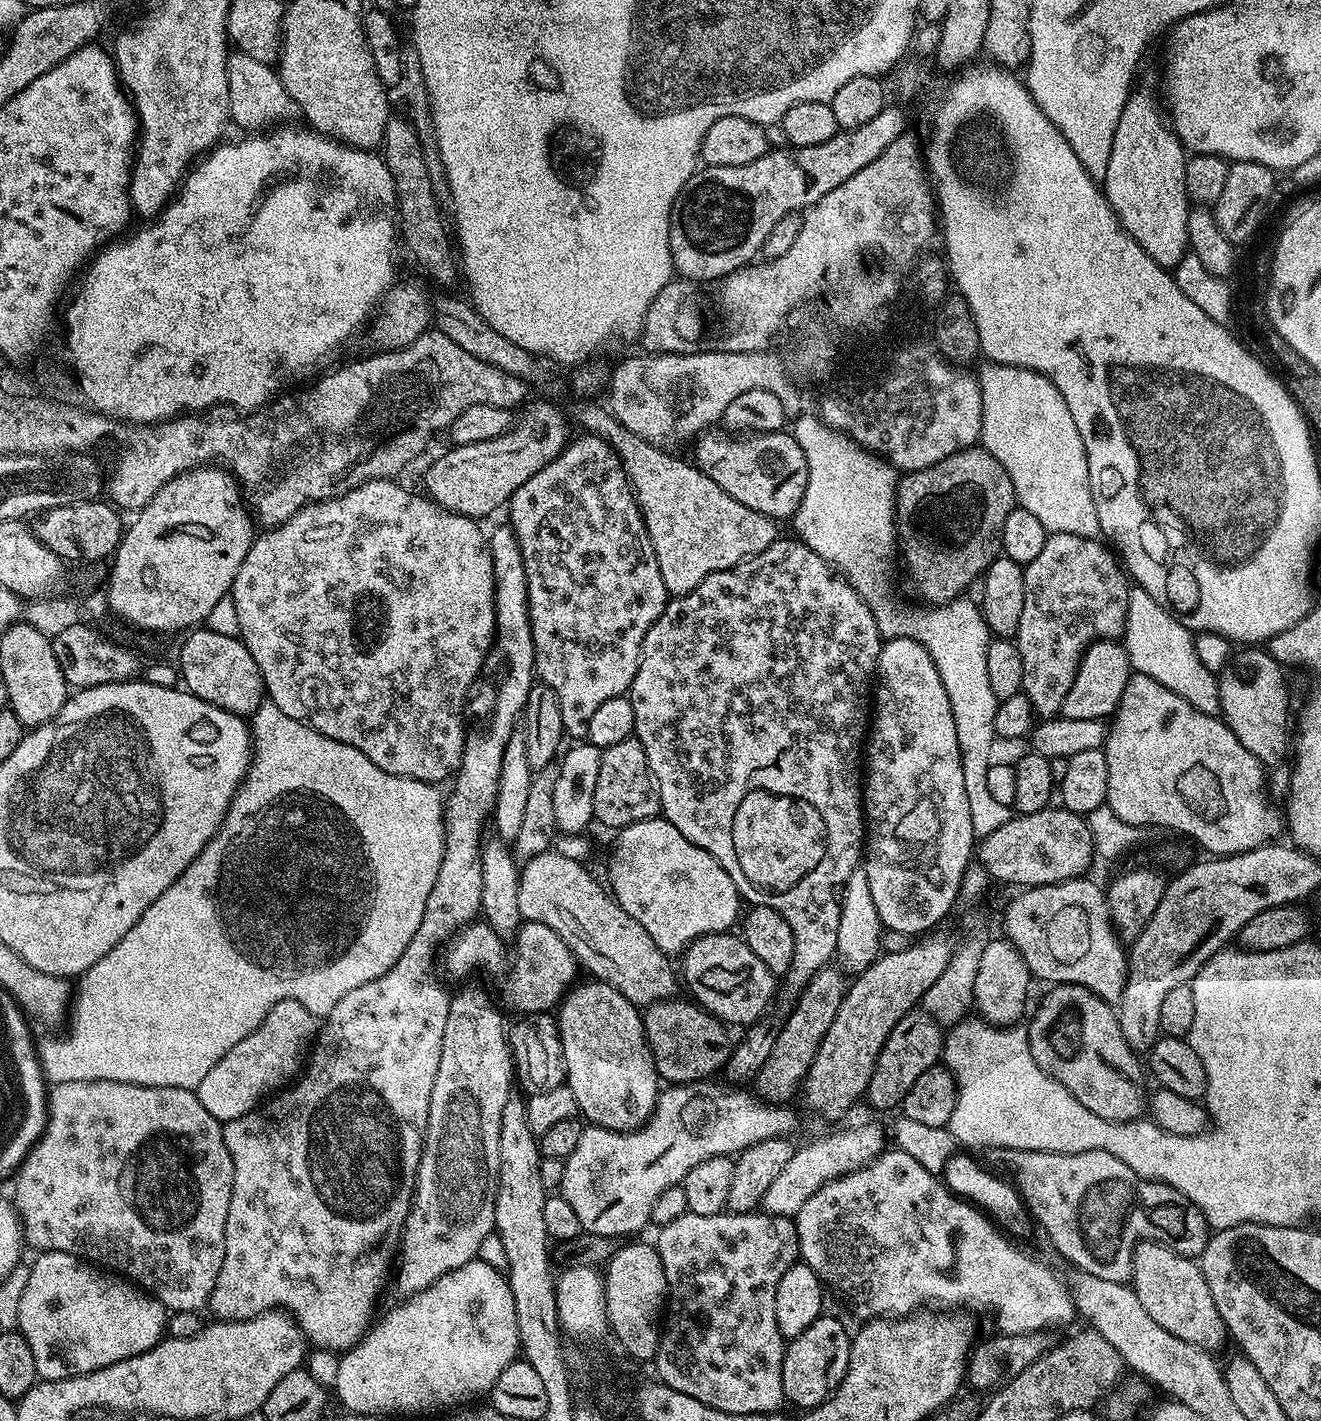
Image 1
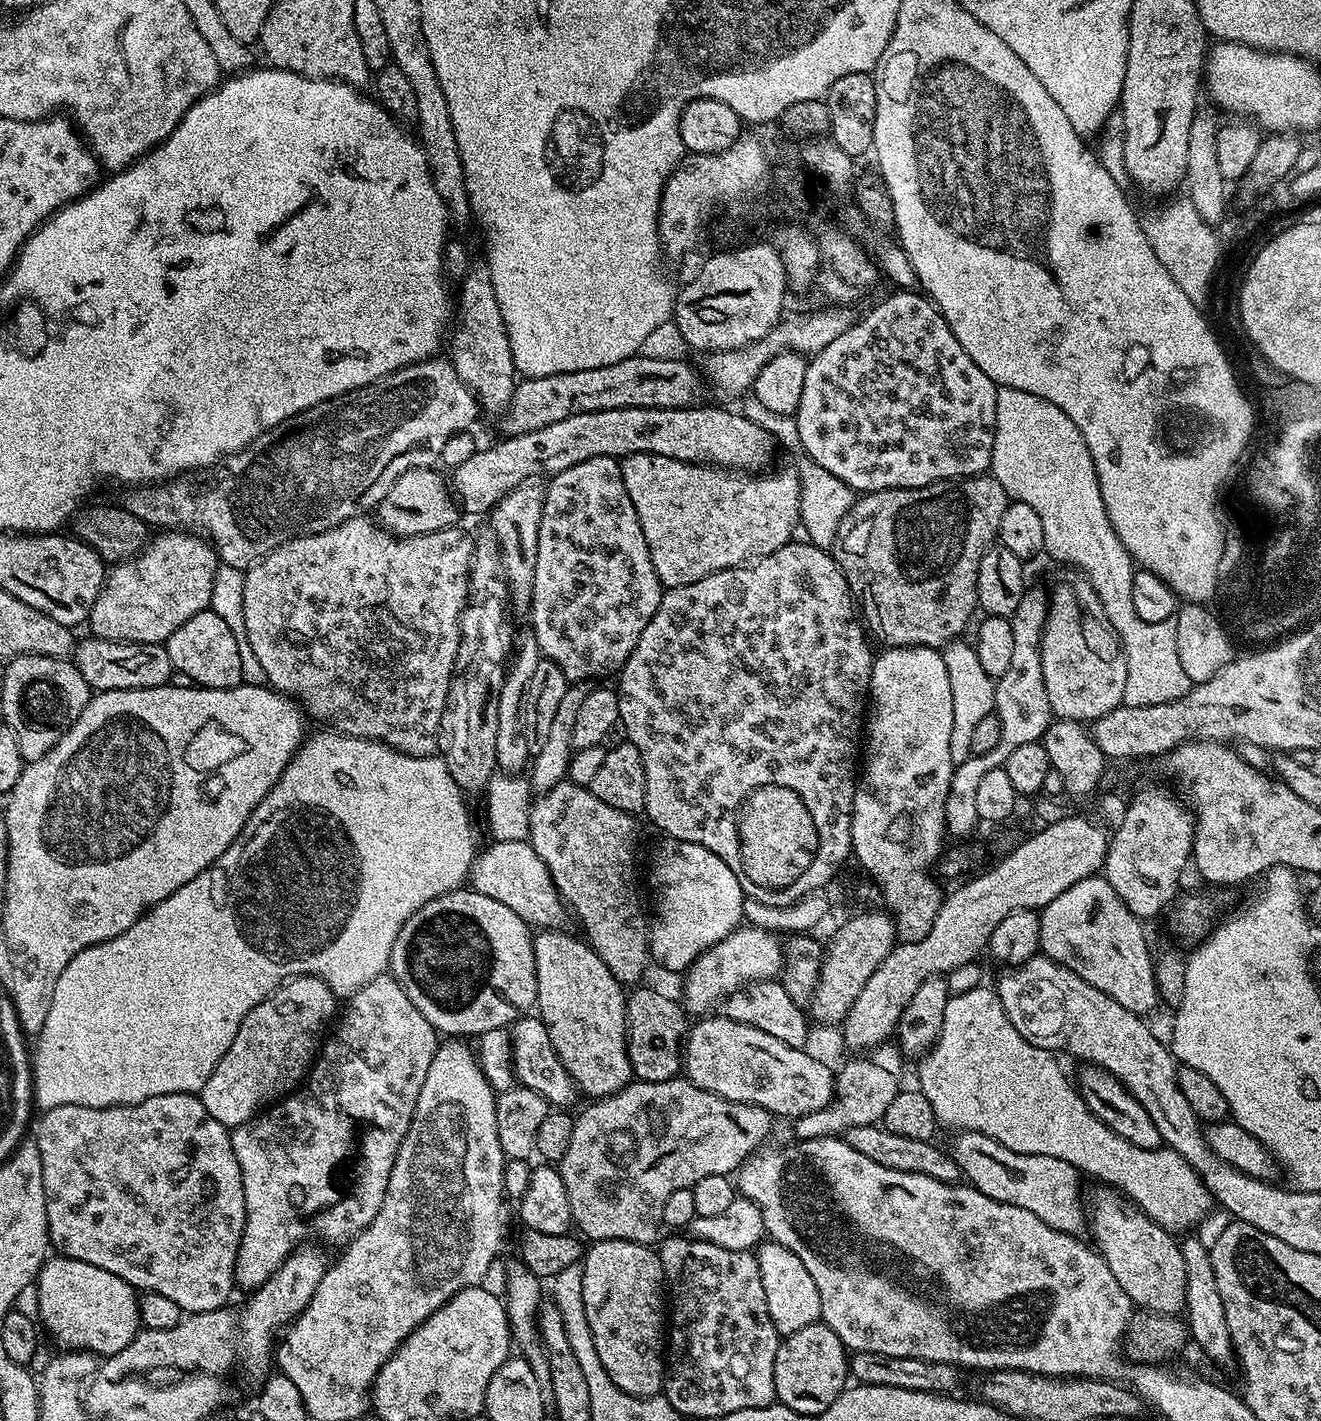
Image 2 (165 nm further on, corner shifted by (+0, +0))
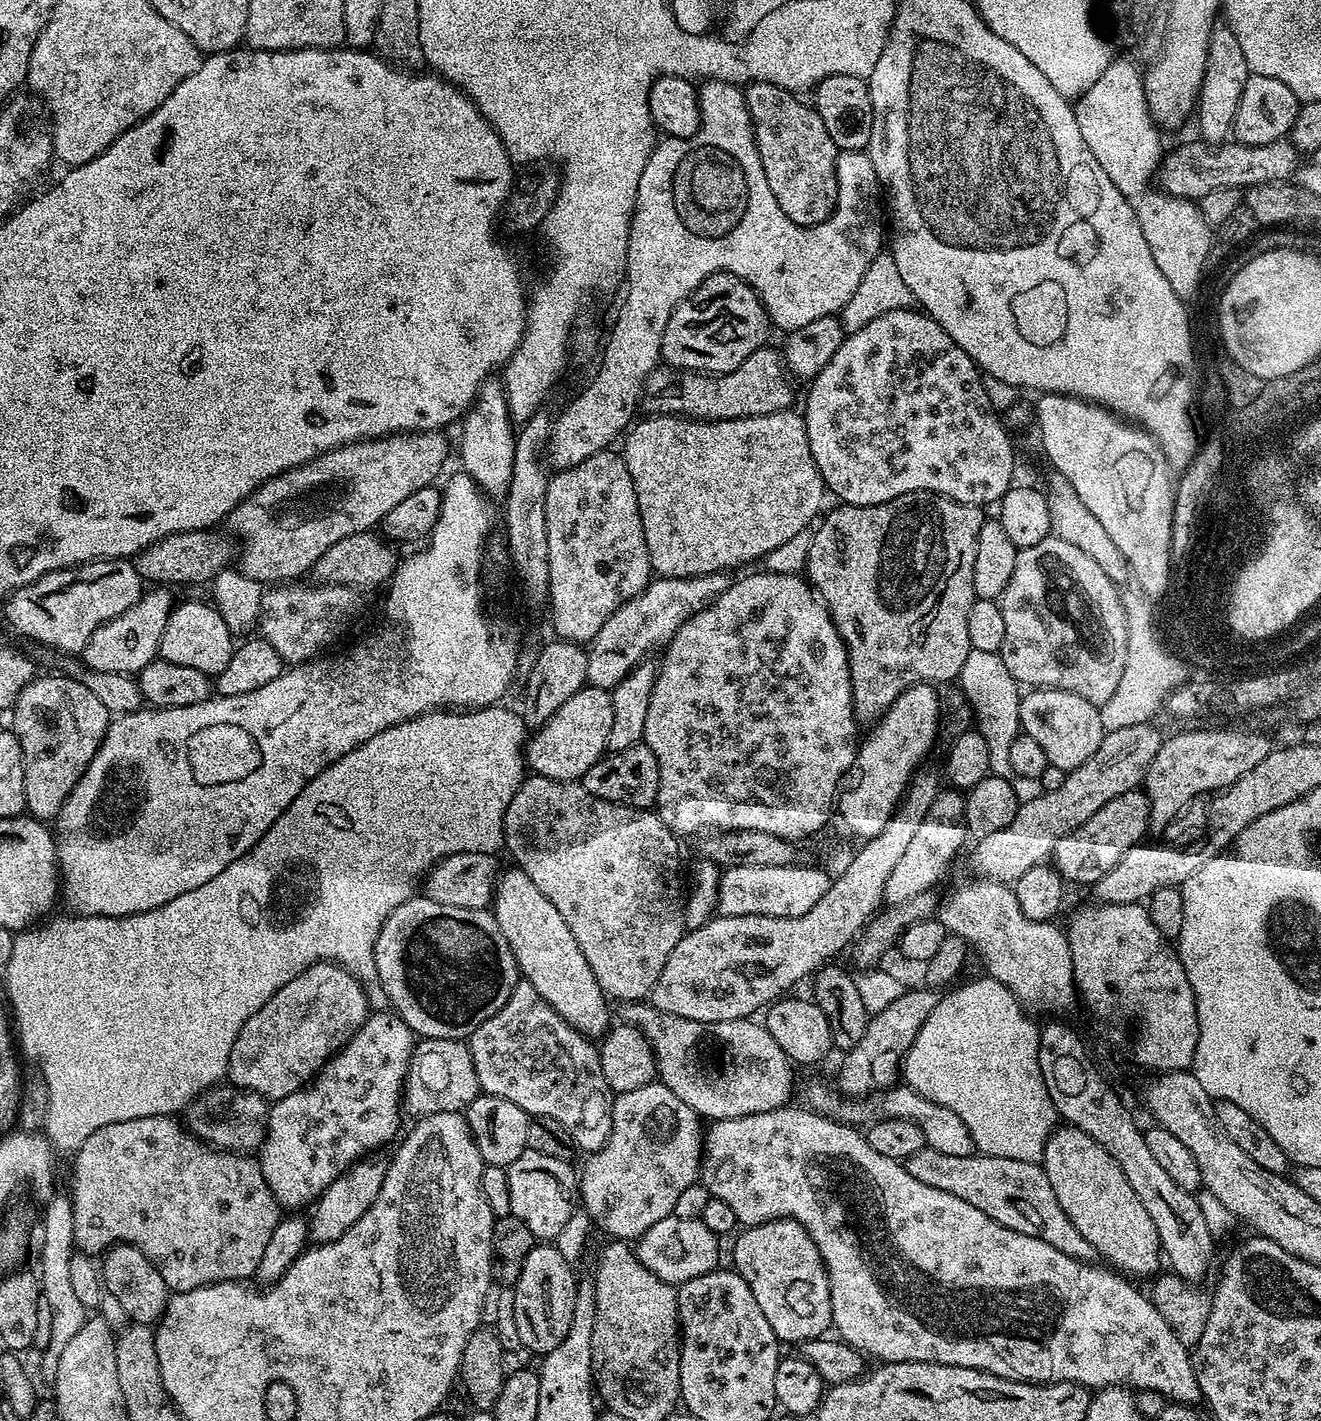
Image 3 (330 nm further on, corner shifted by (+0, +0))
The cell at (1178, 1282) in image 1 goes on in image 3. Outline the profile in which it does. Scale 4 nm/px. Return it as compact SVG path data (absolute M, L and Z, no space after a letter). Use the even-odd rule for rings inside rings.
M1071 1126L1057 1127L1044 1147L1042 1167L1046 1178L1050 1178L1058 1206L1066 1210L1078 1234L1094 1246L1097 1257L1105 1256L1113 1269L1129 1277L1152 1278L1161 1271L1160 1239L1150 1214L1146 1214L1138 1194L1134 1194L1130 1182L1126 1182L1122 1166L1118 1166L1105 1148L1090 1138L1090 1134Z

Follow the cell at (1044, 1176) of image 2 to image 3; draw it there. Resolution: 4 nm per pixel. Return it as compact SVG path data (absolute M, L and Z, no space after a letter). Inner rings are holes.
M816 1082L809 1086L806 1096L807 1107L821 1116L831 1116L842 1124L853 1126L867 1125L869 1122L898 1118L906 1122L914 1122L918 1130L922 1130L925 1145L942 1154L951 1154L957 1158L966 1158L976 1152L976 1143L970 1138L970 1130L966 1130L966 1122L954 1114L954 1110L946 1110L946 1106L938 1106L938 1102L930 1102L930 1098L920 1096L907 1086L893 1086L877 1091L871 1098L845 1098L833 1085Z

